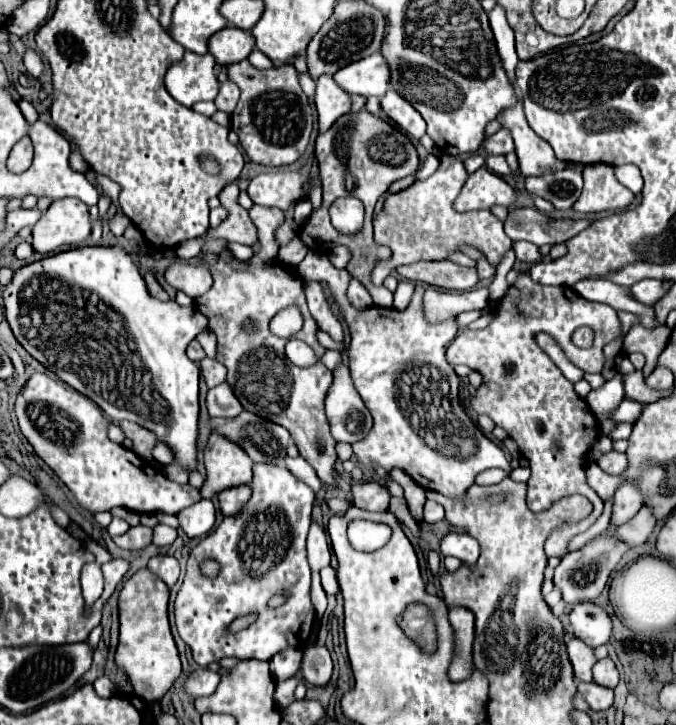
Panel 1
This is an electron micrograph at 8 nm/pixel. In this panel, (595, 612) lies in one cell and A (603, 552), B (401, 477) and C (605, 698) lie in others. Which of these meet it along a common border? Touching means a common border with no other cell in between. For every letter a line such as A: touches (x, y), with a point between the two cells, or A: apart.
A: touches (582, 602)
B: apart
C: apart

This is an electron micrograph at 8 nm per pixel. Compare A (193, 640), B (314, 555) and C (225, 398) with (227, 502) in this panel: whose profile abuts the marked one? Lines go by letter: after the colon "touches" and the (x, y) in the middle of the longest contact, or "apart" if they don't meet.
A: touches (244, 505)
B: apart
C: apart

